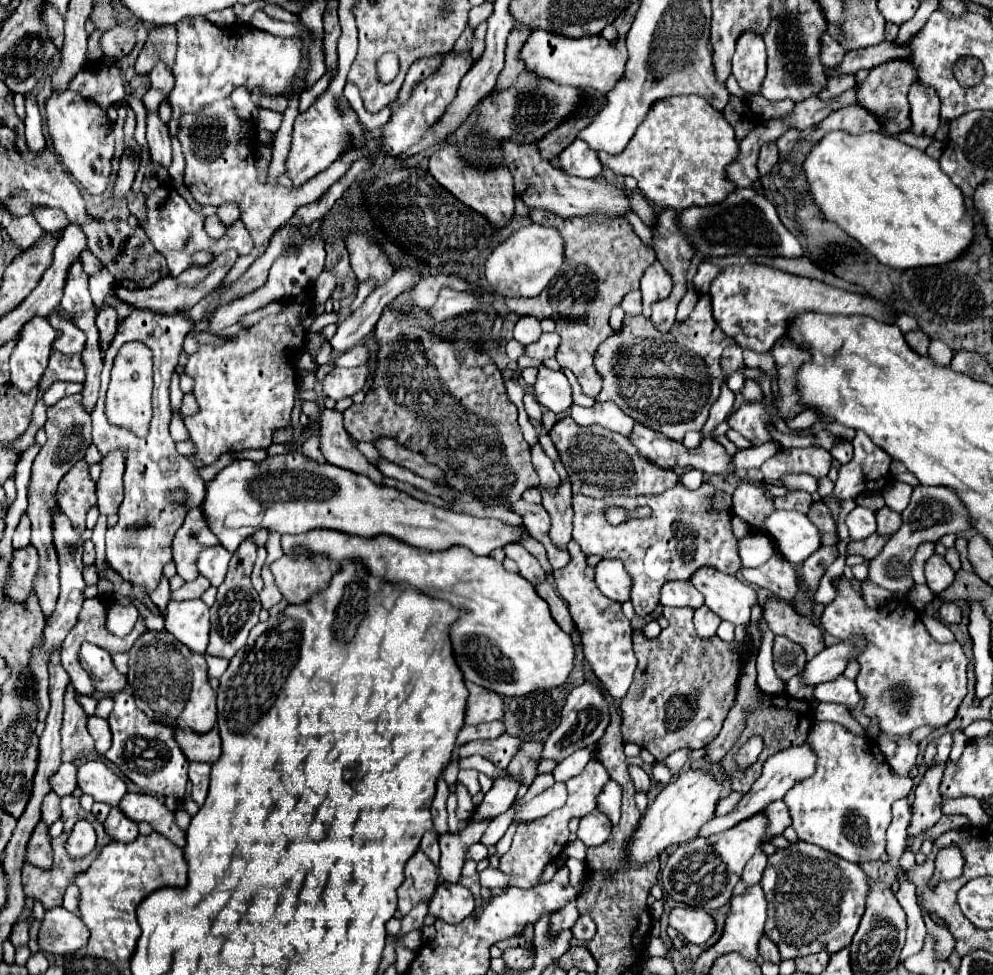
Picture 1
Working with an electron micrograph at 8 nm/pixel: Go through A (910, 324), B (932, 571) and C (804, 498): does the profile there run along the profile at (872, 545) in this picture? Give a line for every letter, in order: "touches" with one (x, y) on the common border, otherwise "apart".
A: apart
B: apart
C: apart

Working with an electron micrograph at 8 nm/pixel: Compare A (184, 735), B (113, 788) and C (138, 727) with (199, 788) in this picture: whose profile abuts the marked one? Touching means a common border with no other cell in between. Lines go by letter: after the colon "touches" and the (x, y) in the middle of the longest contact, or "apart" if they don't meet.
A: touches (200, 761)
B: apart
C: touches (187, 771)

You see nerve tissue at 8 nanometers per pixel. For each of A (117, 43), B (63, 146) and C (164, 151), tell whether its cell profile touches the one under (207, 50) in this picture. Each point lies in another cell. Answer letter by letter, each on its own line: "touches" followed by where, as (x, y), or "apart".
A: apart
B: apart
C: touches (168, 131)

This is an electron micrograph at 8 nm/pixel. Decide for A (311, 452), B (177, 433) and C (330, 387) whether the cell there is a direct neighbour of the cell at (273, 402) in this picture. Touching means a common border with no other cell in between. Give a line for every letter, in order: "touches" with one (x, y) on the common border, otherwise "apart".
A: apart
B: touches (185, 427)
C: apart

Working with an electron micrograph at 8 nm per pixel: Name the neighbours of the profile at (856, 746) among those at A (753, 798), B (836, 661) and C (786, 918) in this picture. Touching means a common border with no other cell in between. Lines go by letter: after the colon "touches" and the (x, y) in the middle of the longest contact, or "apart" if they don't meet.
A: touches (810, 775)
B: apart
C: touches (830, 851)

